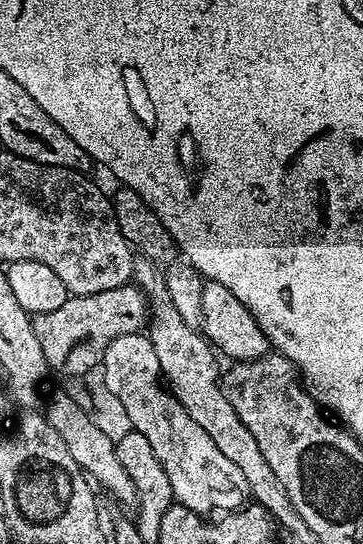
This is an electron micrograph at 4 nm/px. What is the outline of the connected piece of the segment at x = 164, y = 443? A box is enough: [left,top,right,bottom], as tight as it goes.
[103,334,250,517]

